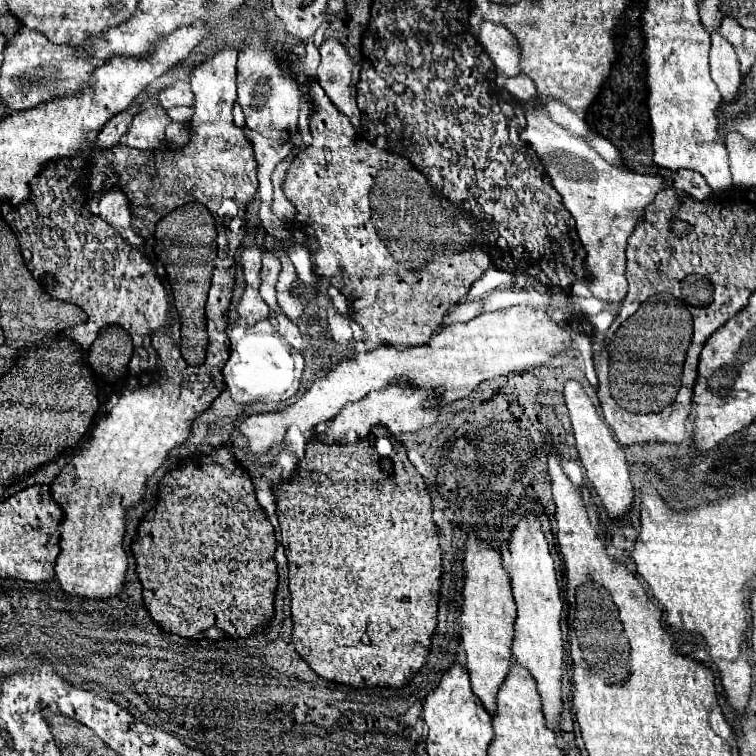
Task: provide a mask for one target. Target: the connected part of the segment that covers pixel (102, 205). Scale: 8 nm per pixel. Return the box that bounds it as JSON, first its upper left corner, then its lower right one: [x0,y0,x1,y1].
[99,189,131,229]

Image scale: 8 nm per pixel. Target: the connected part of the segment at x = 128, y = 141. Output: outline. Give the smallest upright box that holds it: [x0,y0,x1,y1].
[121,105,171,149]

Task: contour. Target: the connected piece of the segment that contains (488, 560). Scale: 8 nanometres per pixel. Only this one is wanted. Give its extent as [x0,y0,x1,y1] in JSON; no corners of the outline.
[461,537,515,715]

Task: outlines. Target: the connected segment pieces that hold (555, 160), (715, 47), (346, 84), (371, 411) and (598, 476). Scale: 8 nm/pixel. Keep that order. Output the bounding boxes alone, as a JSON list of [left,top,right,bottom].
[[521,101,673,301],[709,31,741,101],[319,39,353,115],[327,383,437,443],[563,381,635,519]]

